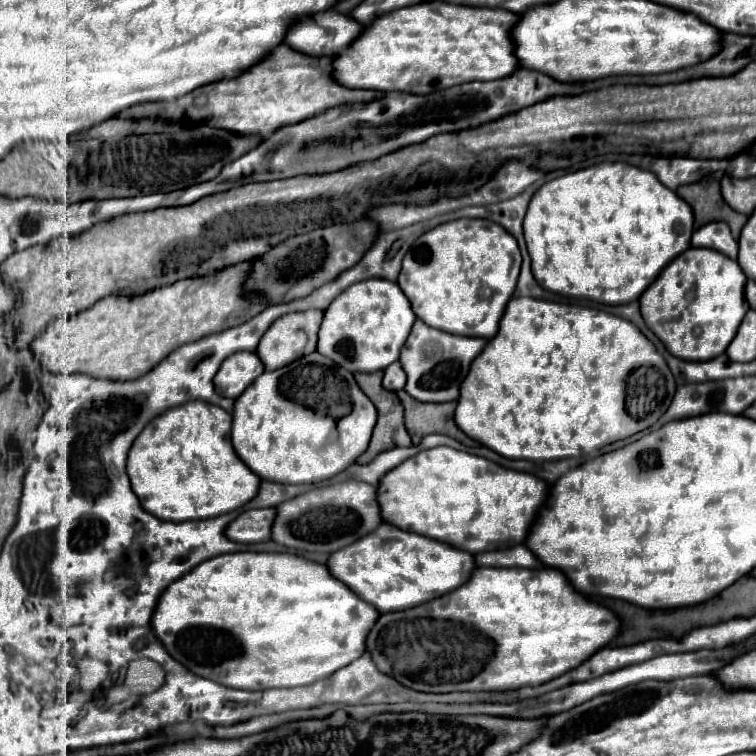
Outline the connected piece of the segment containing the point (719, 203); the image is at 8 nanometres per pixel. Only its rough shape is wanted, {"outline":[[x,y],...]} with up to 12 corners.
{"outline":[[722,172],[680,186],[676,194],[694,210],[694,228],[722,220],[738,240],[746,216],[720,194]]}

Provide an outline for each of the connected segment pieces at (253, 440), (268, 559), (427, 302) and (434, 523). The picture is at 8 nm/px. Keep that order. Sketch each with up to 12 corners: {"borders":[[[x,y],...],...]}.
{"borders":[[[320,352],[236,398],[234,450],[316,484],[368,448],[376,408]],[[220,554],[152,632],[200,678],[306,686],[378,610],[326,566]],[[490,220],[424,232],[398,286],[432,328],[492,338],[518,242]],[[436,446],[386,472],[384,522],[478,554],[522,544],[532,474]]]}

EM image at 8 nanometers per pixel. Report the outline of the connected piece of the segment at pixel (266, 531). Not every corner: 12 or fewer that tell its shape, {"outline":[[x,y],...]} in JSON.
{"outline":[[274,508],[246,510],[226,528],[232,542],[270,540]]}

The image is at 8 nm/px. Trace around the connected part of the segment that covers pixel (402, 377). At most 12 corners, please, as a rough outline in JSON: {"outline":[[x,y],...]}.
{"outline":[[400,362],[384,370],[386,390],[394,392],[404,388],[406,374]]}

